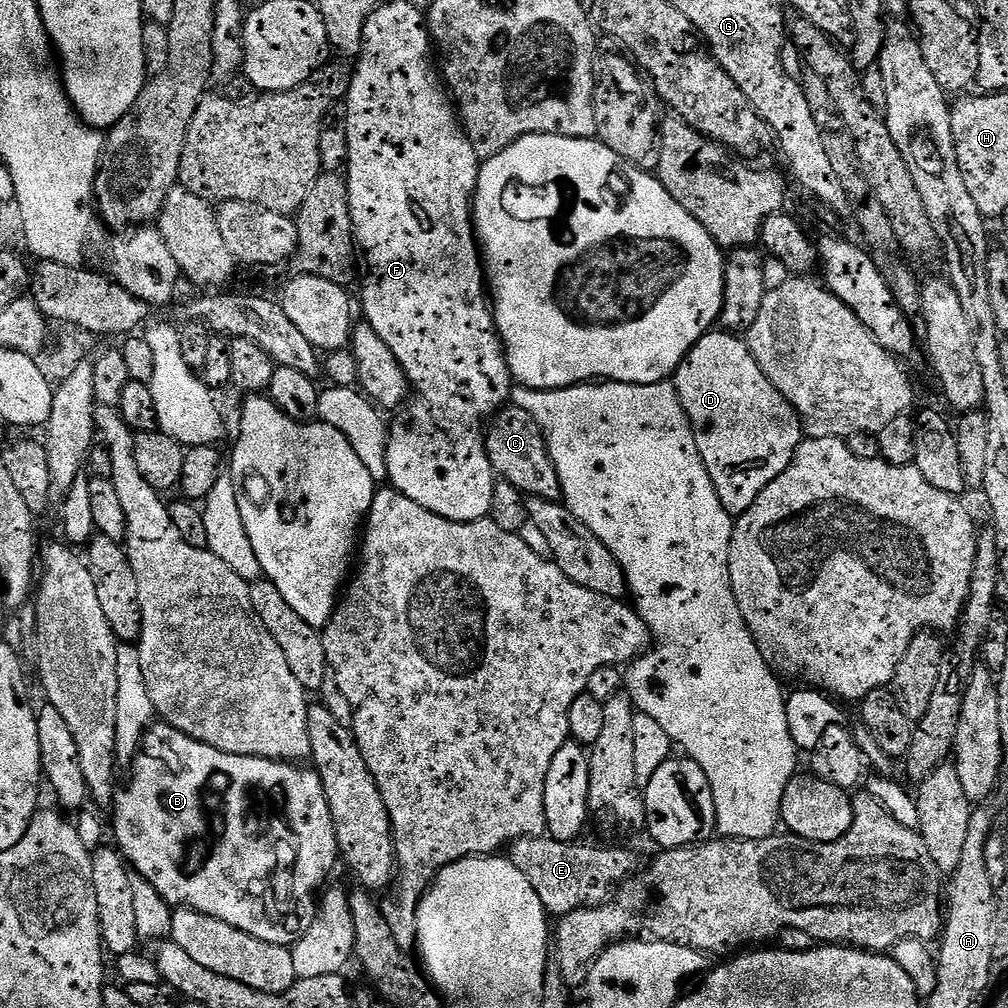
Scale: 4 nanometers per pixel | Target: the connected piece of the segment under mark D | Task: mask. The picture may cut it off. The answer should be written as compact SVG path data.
M709 330L690 349L684 361L676 367L674 383L682 410L686 410L692 423L710 482L714 482L714 490L724 509L735 518L750 510L750 506L754 506L754 498L758 498L758 494L762 494L762 490L766 490L766 486L770 486L770 482L774 482L774 478L790 466L806 433L800 426L800 415L792 409L790 402L786 402L786 398L782 398L782 394L778 394L770 378L762 374L747 343L727 330L716 331Z

